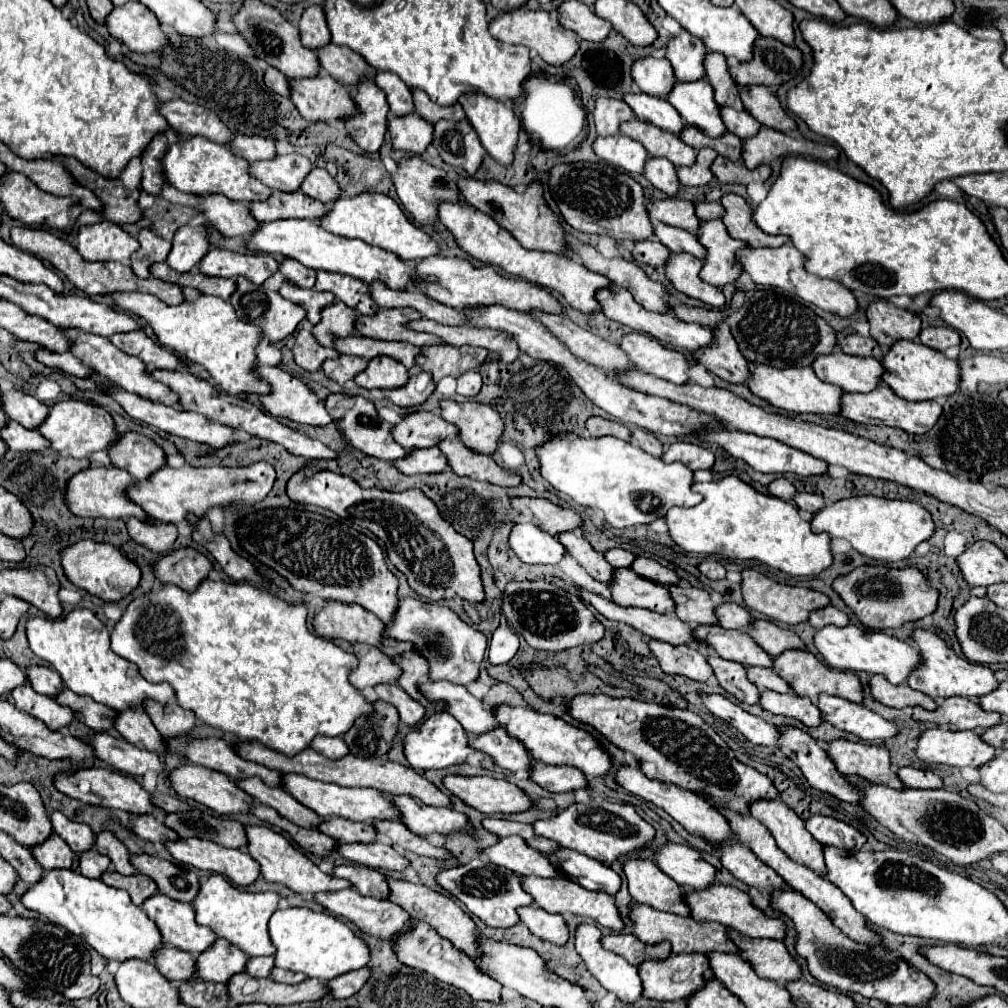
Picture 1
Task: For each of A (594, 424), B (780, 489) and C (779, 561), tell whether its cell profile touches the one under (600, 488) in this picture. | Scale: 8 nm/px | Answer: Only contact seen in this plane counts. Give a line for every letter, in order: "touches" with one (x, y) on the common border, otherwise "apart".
A: touches (609, 435)
B: apart
C: touches (690, 506)

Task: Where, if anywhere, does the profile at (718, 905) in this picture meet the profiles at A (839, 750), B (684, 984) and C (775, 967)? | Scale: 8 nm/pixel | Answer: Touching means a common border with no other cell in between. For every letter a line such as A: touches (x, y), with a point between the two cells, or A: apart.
A: apart
B: apart
C: touches (754, 937)

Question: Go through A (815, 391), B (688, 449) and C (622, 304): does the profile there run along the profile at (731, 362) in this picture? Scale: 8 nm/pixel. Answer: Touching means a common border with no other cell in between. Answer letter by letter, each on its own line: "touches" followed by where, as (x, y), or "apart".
A: touches (750, 374)
B: apart
C: touches (709, 345)

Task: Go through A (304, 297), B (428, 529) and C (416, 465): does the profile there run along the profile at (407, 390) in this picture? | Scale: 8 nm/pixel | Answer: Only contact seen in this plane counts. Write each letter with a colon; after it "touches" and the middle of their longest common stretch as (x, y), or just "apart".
A: apart
B: apart
C: apart

